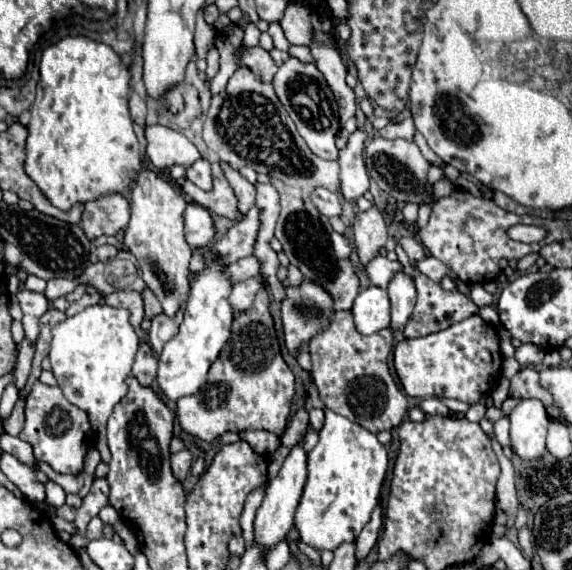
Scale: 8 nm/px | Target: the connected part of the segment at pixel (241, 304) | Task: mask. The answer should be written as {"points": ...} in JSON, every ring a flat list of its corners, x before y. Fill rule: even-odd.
{"points":[[255,276,251,280,243,280,243,282,237,282,231,296,229,296,229,302,231,306,235,308,235,312,243,312,247,310,251,304,253,304,253,298,255,294,265,288,265,278,263,276]]}

